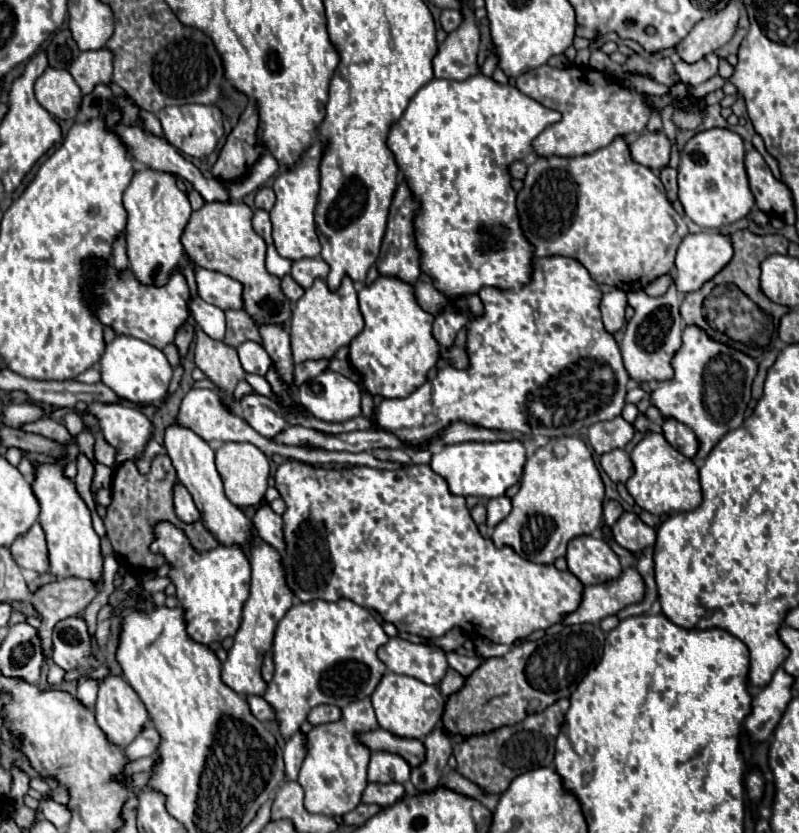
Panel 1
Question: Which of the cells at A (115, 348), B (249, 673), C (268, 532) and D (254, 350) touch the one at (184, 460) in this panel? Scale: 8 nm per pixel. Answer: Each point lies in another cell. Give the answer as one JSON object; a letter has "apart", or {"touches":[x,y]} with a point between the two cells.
{"A":"apart","B":{"touches":[251,545]},"C":{"touches":[252,524]},"D":"apart"}

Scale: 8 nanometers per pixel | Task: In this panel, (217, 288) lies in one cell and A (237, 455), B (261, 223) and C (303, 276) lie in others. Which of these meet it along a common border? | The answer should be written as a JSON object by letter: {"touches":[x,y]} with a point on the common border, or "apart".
{"A":"apart","B":"apart","C":"apart"}

